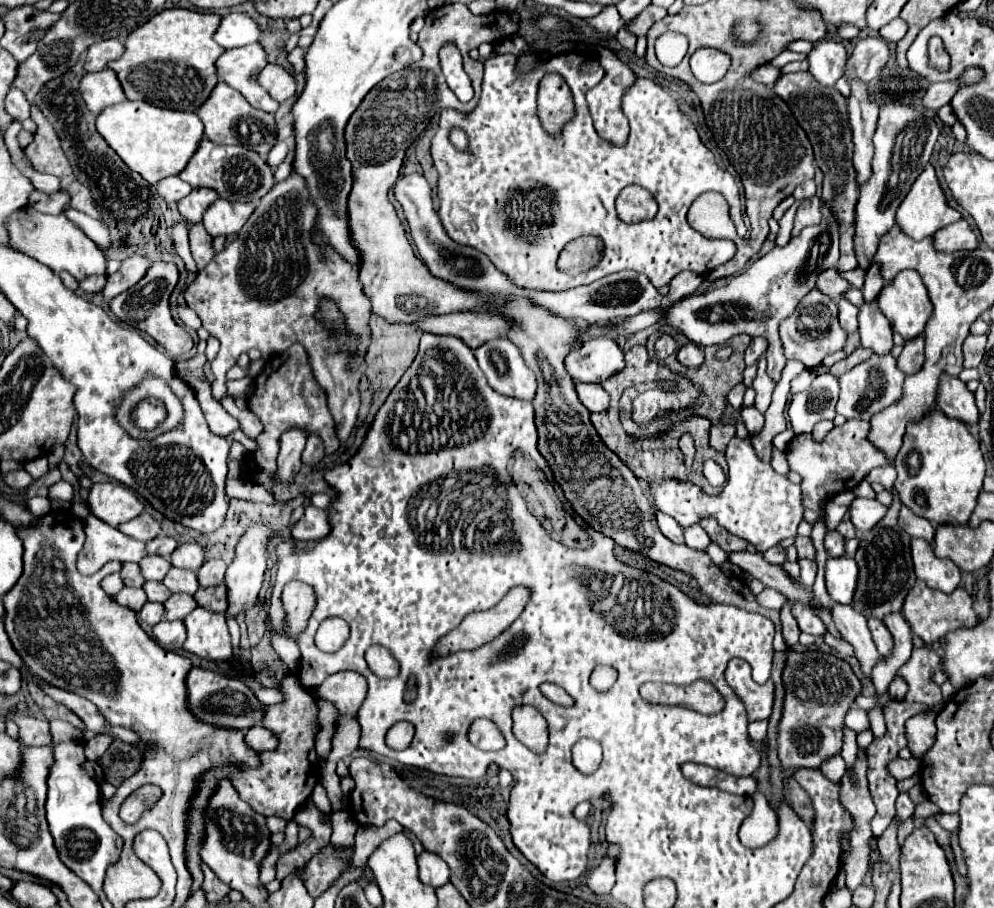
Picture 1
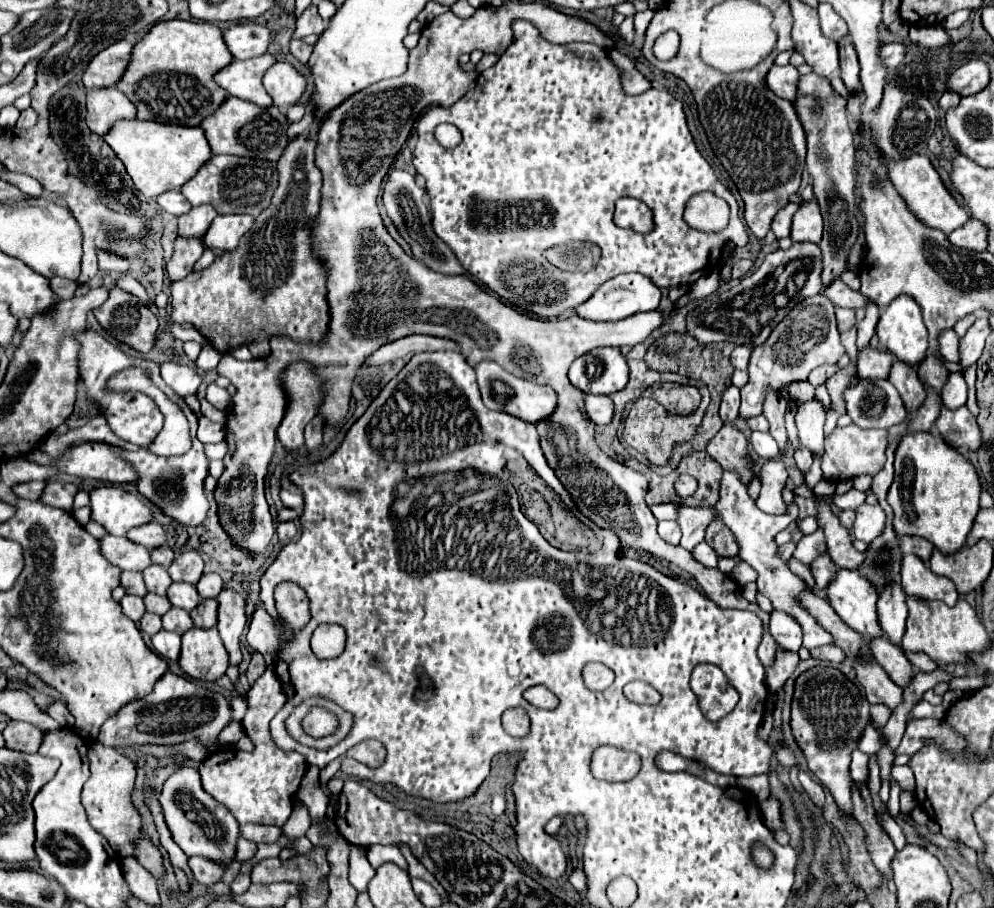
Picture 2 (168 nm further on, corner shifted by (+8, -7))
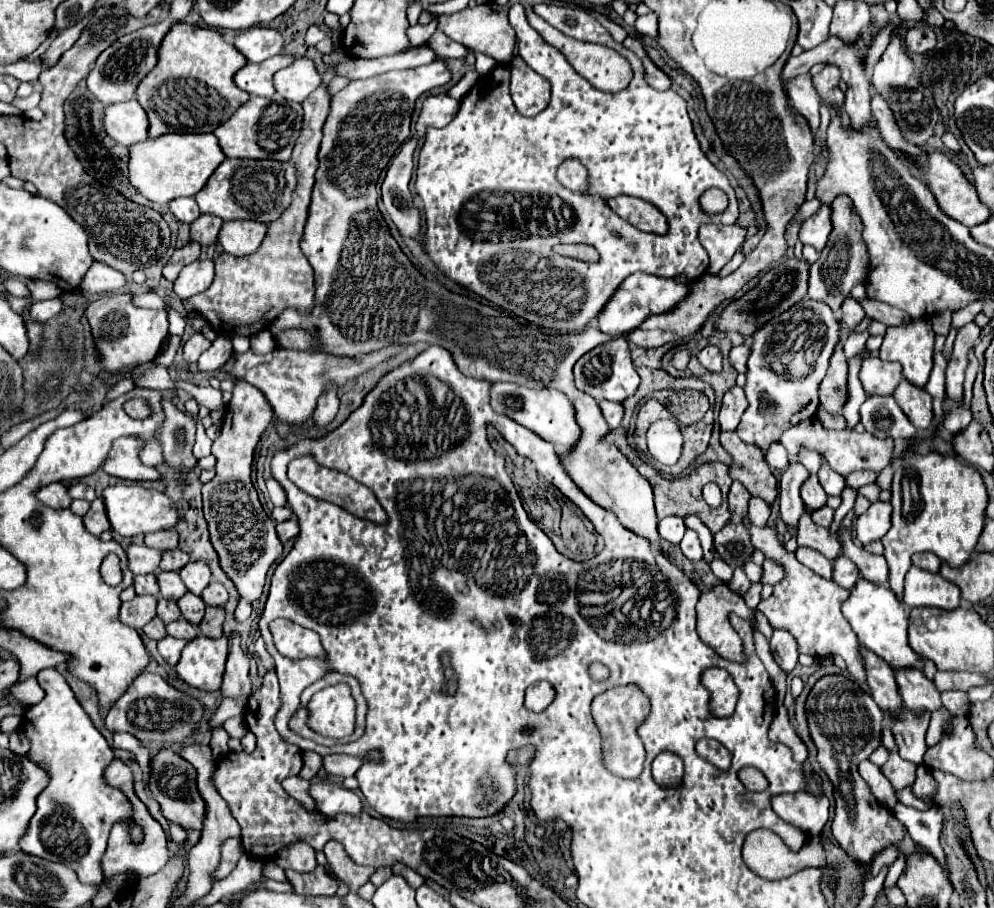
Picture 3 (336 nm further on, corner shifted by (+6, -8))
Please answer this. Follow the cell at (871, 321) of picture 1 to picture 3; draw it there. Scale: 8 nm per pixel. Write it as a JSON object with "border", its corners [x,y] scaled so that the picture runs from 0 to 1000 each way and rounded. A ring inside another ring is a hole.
{"border":[[[873,393],[867,398],[865,420],[873,435],[897,435],[907,420],[907,406],[903,400]]]}

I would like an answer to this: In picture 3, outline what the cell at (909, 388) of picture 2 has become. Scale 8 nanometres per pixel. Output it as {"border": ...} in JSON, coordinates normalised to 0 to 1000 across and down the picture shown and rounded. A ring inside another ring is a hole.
{"border":[[[907,417],[899,431],[899,439],[922,472],[932,472],[938,466],[938,437],[930,428]]]}

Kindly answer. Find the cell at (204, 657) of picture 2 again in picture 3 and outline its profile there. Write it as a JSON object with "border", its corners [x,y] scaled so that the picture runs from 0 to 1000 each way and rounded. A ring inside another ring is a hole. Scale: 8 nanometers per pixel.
{"border":[[[205,699],[193,704],[183,715],[183,724],[175,735],[179,746],[191,757],[203,761],[219,761],[223,754],[225,730],[229,724],[229,704],[209,704]]]}

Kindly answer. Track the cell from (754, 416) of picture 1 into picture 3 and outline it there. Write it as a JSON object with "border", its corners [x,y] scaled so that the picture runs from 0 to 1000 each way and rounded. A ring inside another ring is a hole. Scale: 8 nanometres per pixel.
{"border":[[[779,488],[773,499],[771,499],[771,508],[775,514],[779,517],[789,517],[793,514],[793,506],[791,506],[791,494],[785,488]]]}

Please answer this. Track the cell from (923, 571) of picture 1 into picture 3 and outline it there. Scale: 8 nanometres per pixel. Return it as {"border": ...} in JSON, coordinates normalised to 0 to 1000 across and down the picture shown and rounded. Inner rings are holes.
{"border":[[[915,624],[909,638],[909,660],[915,669],[966,669],[966,649],[960,642],[948,638],[944,631],[934,631],[924,624]]]}

